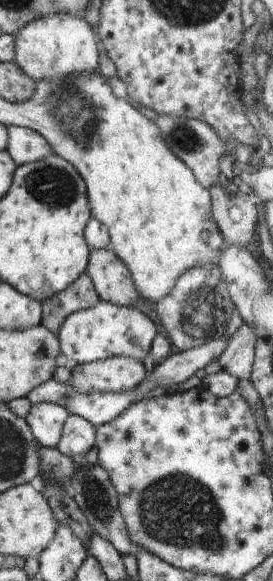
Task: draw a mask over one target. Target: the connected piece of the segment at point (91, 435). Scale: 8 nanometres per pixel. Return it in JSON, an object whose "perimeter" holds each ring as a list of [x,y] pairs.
{"perimeter":[[[69,413],[57,448],[71,459],[85,456],[95,446],[95,426],[85,418]]]}

